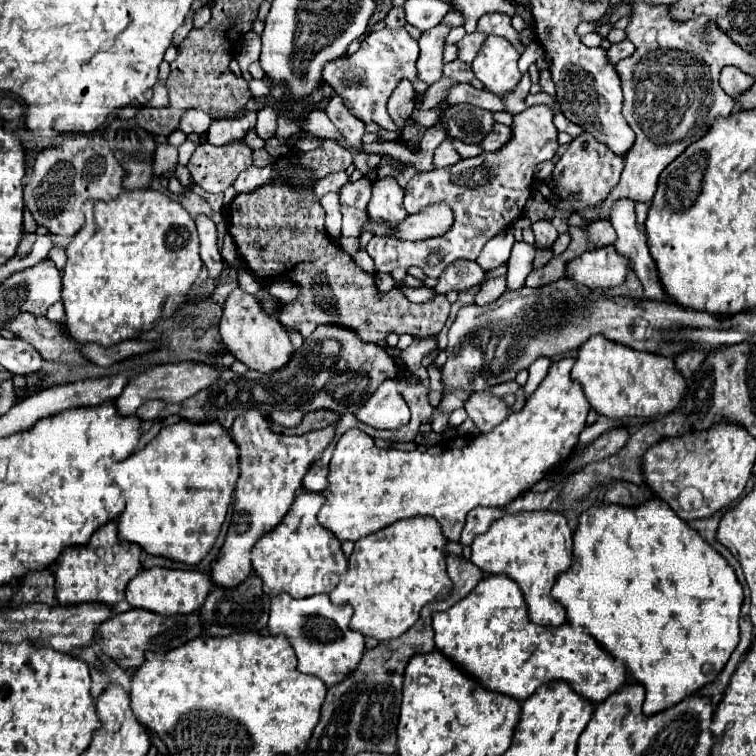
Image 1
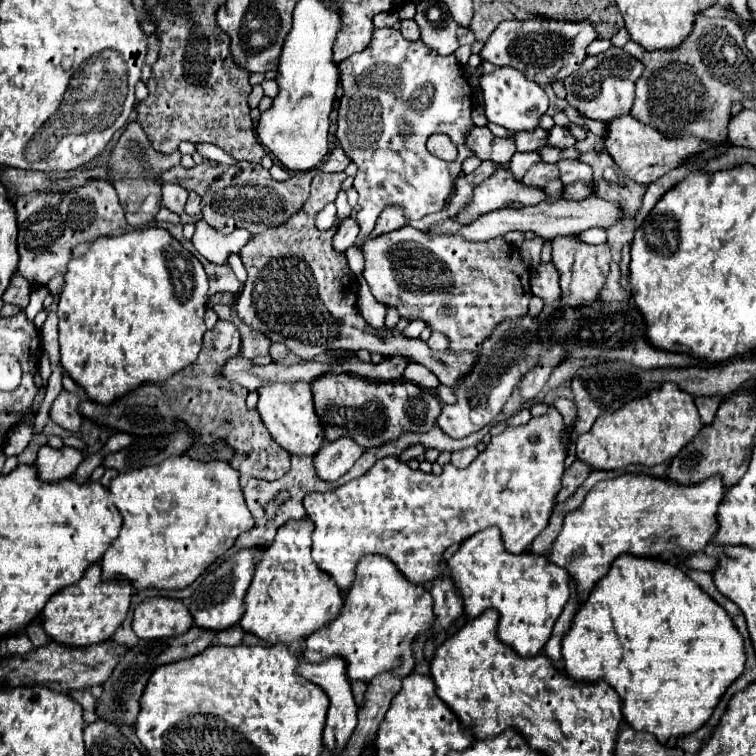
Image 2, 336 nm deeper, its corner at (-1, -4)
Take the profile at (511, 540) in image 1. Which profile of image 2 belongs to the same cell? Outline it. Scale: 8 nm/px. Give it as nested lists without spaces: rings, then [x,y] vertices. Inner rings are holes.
[[[487,528],[477,532],[475,536],[467,538],[461,548],[449,558],[447,562],[449,570],[451,570],[451,578],[459,590],[459,596],[463,598],[463,608],[465,608],[465,618],[473,620],[477,618],[483,610],[497,610],[499,612],[499,640],[513,648],[513,652],[517,652],[521,658],[533,658],[537,654],[541,654],[543,646],[547,644],[553,624],[559,618],[559,614],[563,612],[571,592],[569,592],[569,576],[567,570],[547,562],[545,556],[535,556],[535,554],[519,554],[513,556],[505,550],[503,540],[501,540],[501,532],[499,528]]]

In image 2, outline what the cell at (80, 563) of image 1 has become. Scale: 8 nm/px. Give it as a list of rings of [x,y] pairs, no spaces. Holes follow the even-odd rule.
[[[93,564],[87,568],[85,576],[77,584],[67,586],[59,594],[51,596],[51,600],[45,604],[41,612],[43,630],[51,640],[69,648],[87,648],[105,642],[123,624],[133,594],[135,588],[127,580],[103,582],[99,564]]]

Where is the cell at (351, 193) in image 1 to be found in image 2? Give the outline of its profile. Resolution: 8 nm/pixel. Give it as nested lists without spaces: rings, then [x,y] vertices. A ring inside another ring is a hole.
[[[355,218],[345,220],[345,222],[339,226],[339,230],[335,232],[335,236],[333,236],[333,250],[335,250],[337,254],[345,254],[345,250],[347,250],[349,246],[353,246],[357,234],[359,234],[359,226],[357,226]]]

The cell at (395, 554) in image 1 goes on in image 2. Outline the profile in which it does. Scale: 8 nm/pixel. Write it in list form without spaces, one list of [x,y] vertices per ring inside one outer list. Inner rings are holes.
[[[365,556],[357,566],[357,576],[345,596],[345,604],[337,620],[307,638],[303,656],[315,664],[331,656],[339,656],[347,664],[351,682],[369,682],[383,672],[399,672],[409,676],[415,666],[411,644],[419,634],[427,632],[435,620],[433,598],[423,586],[413,586],[397,572],[395,564],[385,556]]]

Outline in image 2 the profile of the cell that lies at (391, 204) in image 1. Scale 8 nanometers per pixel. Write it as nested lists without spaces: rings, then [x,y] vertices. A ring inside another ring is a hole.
[[[403,226],[395,232],[377,236],[363,246],[365,270],[363,276],[371,288],[371,294],[377,302],[385,306],[399,308],[399,318],[405,320],[423,320],[431,330],[437,330],[447,336],[447,352],[481,352],[481,344],[491,336],[495,326],[503,320],[513,320],[527,314],[531,300],[529,286],[529,266],[523,262],[519,250],[505,242],[503,236],[471,242],[455,234],[427,234],[411,226]]]

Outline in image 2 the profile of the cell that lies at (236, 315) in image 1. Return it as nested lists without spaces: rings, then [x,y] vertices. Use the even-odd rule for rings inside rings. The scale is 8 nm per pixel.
[[[305,382],[295,384],[265,384],[259,388],[259,404],[257,412],[261,414],[263,424],[271,432],[273,440],[283,446],[289,454],[295,456],[315,456],[321,450],[323,438],[323,426],[319,424],[319,418],[315,414],[311,386]]]

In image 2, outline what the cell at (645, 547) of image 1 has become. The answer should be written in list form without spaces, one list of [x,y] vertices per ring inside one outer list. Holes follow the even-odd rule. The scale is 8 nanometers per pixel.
[[[619,556],[607,576],[595,584],[563,638],[565,670],[575,682],[605,680],[621,698],[625,722],[643,732],[651,732],[659,742],[693,734],[711,718],[725,690],[745,670],[743,638],[727,612],[711,600],[679,566],[661,560],[641,560]]]

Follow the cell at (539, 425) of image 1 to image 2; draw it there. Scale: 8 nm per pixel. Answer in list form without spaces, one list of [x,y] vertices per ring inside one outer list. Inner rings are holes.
[[[549,408],[545,416],[531,418],[525,426],[507,428],[493,436],[487,450],[481,452],[469,468],[459,470],[453,464],[443,466],[441,476],[423,474],[421,470],[411,470],[407,464],[399,462],[395,456],[379,460],[365,476],[359,476],[331,492],[307,494],[305,510],[315,524],[313,532],[313,562],[327,572],[339,590],[349,590],[355,578],[355,566],[365,554],[381,554],[389,558],[397,570],[417,586],[433,582],[439,576],[439,560],[443,552],[457,542],[467,540],[479,530],[497,526],[501,530],[503,544],[511,554],[523,554],[535,536],[547,526],[555,496],[561,488],[561,478],[565,472],[565,424],[557,408]]]

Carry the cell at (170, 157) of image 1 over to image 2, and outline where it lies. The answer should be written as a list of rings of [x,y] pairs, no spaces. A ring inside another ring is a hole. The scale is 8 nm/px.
[[[165,184],[163,186],[163,200],[161,200],[161,204],[167,210],[171,210],[175,214],[183,214],[185,200],[187,200],[187,190],[181,188],[179,184]]]

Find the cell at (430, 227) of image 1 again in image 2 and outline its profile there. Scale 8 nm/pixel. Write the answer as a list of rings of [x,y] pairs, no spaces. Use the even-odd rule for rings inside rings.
[[[587,198],[587,200],[579,200],[579,202],[569,202],[569,200],[557,200],[557,202],[541,202],[537,206],[529,206],[529,208],[501,208],[495,212],[489,212],[485,216],[479,216],[475,220],[475,224],[471,222],[469,226],[461,226],[459,222],[455,222],[453,218],[447,218],[443,224],[431,228],[431,234],[461,234],[467,240],[491,240],[497,236],[503,236],[511,230],[519,230],[519,232],[535,232],[535,236],[541,236],[545,240],[553,240],[555,236],[571,236],[571,234],[579,234],[587,228],[611,228],[613,224],[617,224],[623,218],[621,206],[609,200],[601,200],[601,198]]]

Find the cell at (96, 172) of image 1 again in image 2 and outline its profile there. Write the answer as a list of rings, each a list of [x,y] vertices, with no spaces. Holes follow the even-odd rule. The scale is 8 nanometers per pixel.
[[[89,180],[75,192],[67,194],[25,194],[15,202],[19,224],[19,268],[17,272],[33,286],[47,286],[55,274],[65,274],[73,246],[111,236],[127,228],[125,212],[117,200],[117,192],[103,180]]]

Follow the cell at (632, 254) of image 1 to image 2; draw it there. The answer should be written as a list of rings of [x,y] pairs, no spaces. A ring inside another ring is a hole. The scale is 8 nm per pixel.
[[[559,160],[557,168],[561,172],[561,182],[563,184],[571,184],[575,180],[591,180],[593,172],[587,164],[583,164],[581,160]]]

